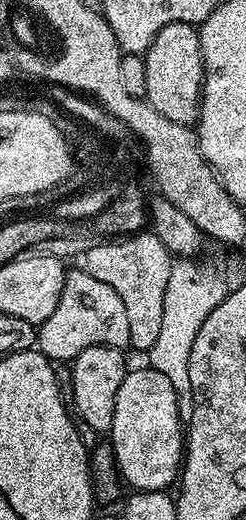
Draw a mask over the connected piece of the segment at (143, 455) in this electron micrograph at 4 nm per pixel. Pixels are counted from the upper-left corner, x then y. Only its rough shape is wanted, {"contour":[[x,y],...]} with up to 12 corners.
{"contour":[[126,371],[111,447],[130,489],[159,492],[183,467],[177,392]]}

